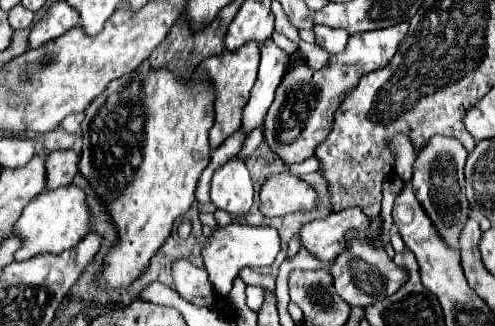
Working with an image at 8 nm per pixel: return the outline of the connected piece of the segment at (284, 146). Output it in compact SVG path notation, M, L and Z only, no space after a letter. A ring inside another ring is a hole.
M400 22L392 28L356 34L348 40L346 52L332 54L328 68L314 72L304 64L292 70L286 76L286 80L280 84L276 98L266 114L264 134L270 150L276 152L288 164L302 162L308 156L314 156L316 146L322 144L324 136L328 136L328 132L332 130L332 114L336 112L336 108L340 108L344 96L348 96L348 92L356 88L362 76L384 68L392 60L406 32L408 32L408 22Z

